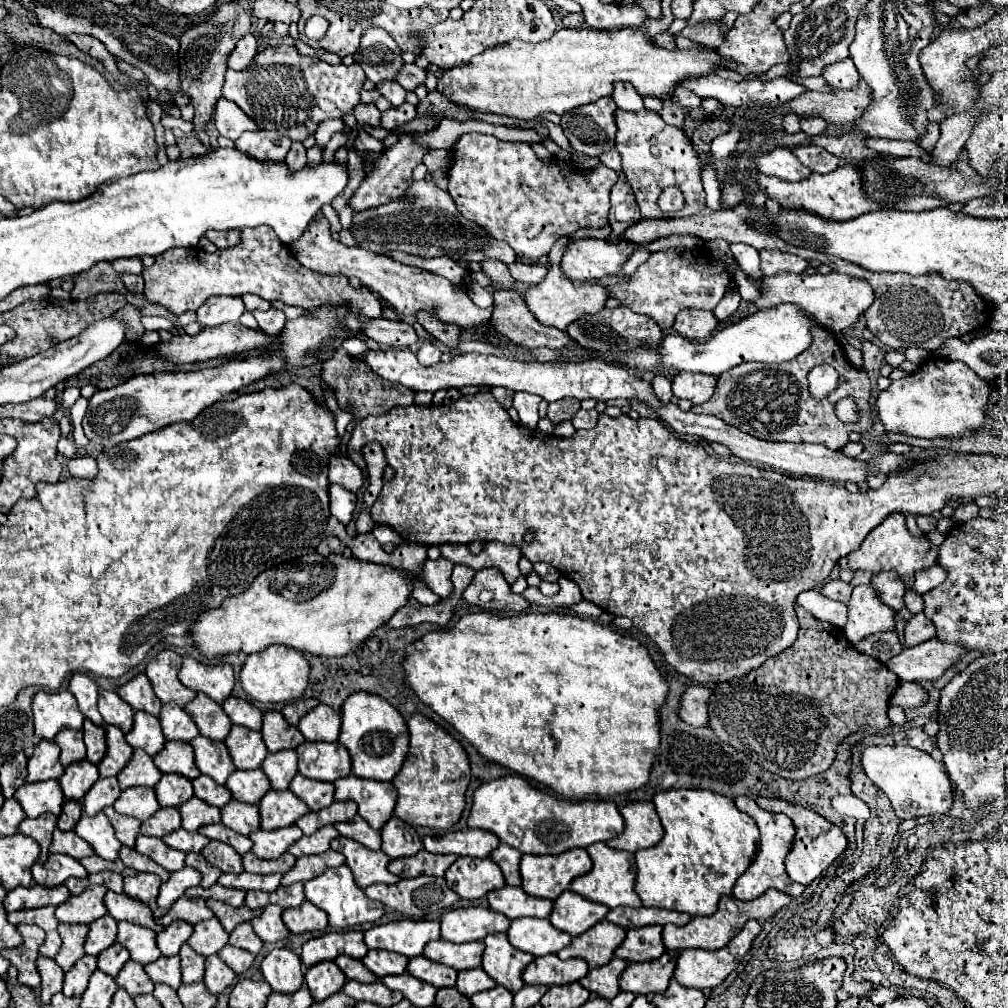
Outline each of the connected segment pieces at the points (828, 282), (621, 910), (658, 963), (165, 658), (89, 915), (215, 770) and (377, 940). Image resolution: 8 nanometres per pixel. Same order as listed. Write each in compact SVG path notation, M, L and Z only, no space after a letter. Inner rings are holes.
M778 272L776 276L764 276L762 280L756 280L754 286L760 290L760 298L754 300L754 306L758 310L774 308L778 304L796 304L808 318L816 320L824 328L832 328L836 332L842 332L844 328L852 326L858 316L872 304L874 292L870 284L864 284L864 280L846 276L846 274L788 274Z
M618 906L614 910L608 912L606 916L608 922L622 926L624 930L630 928L640 928L640 926L650 926L650 924L676 924L676 926L684 926L688 924L692 918L684 912L676 912L676 910L660 910L660 908L628 908L628 906Z
M666 950L660 958L656 958L652 962L628 964L620 976L620 988L624 992L644 994L644 996L664 992L674 974L678 956L680 956L678 950Z
M162 650L154 660L146 666L146 676L152 682L154 694L162 702L176 702L180 708L184 708L196 692L190 688L184 688L184 684L178 680L178 670L182 664L182 656L178 656L174 650Z
M90 886L78 896L70 896L64 904L56 908L58 922L72 922L72 924L92 924L94 920L106 914L104 894L108 888L104 886Z
M198 736L190 742L196 754L196 766L202 774L214 778L218 784L226 784L228 776L236 770L228 746L224 742L216 742L204 736Z
M410 918L378 924L364 932L368 948L398 952L408 958L420 956L424 946L438 938L440 938L440 922L410 920Z

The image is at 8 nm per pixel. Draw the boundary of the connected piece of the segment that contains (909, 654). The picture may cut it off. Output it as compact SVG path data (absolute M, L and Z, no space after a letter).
M932 638L924 644L904 648L888 660L886 666L900 680L924 682L940 678L950 666L956 666L964 654L968 654L968 650L962 644L942 644L940 638Z

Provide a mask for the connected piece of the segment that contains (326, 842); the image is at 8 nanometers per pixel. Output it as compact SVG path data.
M324 826L324 828L320 828L318 832L314 832L310 836L302 836L296 844L292 844L288 848L288 852L294 854L296 858L308 856L308 854L322 854L322 852L326 852L330 848L330 842L334 838L338 838L338 836L340 834L336 832L334 826Z

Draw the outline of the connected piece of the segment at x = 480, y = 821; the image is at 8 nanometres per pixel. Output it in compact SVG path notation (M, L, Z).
M518 774L502 776L488 784L482 784L474 792L472 798L474 798L474 802L472 802L468 826L494 832L500 838L500 842L510 844L512 848L520 850L522 854L562 854L564 850L570 850L570 848L588 848L594 842L608 842L616 834L622 834L622 830L624 830L624 818L620 816L614 802L606 802L606 800L572 802L566 798L558 798L544 790L534 788L526 778L522 778Z

